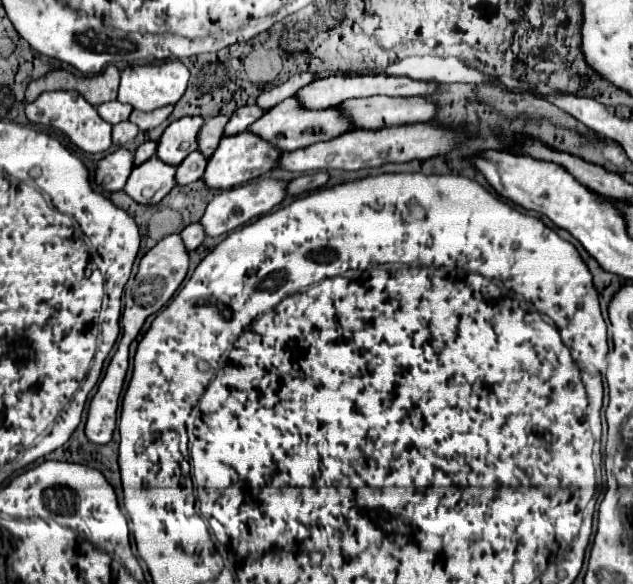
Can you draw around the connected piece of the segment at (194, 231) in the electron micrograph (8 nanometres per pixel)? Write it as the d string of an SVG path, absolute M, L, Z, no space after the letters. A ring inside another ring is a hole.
M200 223L186 225L178 235L182 237L182 243L186 245L188 251L194 251L202 243L202 239L204 239L204 231L202 231L202 225Z

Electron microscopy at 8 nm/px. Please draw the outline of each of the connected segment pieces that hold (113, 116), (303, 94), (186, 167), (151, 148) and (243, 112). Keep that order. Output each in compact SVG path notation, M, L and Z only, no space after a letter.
M120 101L102 103L102 105L98 105L96 109L98 109L98 115L104 117L104 121L108 121L110 125L116 125L116 123L126 121L126 119L130 117L130 113L132 113L132 107L120 103Z
M330 75L324 79L312 81L306 89L300 89L294 97L298 101L306 101L310 109L326 109L330 105L338 105L352 97L374 97L374 95L390 95L390 97L412 97L412 95L430 95L436 91L434 81L416 81L410 77L388 77L388 75Z
M198 151L190 153L180 165L178 165L178 173L176 173L176 183L178 185L188 185L192 181L198 181L204 173L204 167L206 167L206 157L200 155L198 157Z
M142 143L142 145L134 151L134 163L136 163L136 165L144 163L146 159L150 159L150 157L154 155L154 151L156 151L156 143Z
M246 105L246 107L240 107L238 111L234 111L230 115L230 121L226 123L226 135L238 135L242 131L246 131L248 125L252 125L256 119L262 117L262 109L256 107L256 105Z

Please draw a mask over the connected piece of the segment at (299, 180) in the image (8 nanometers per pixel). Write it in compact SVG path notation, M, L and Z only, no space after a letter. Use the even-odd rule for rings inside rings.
M312 173L312 175L302 175L302 177L296 177L288 183L288 195L300 195L304 191L314 191L318 187L322 187L324 183L328 181L328 175L326 173Z

